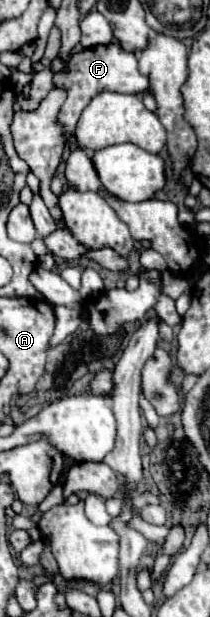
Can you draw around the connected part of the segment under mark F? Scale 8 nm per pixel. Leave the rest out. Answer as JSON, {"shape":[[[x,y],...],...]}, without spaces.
{"shape":[[[119,43],[99,45],[91,49],[83,49],[71,57],[71,71],[67,71],[67,101],[63,103],[63,111],[59,113],[59,123],[67,127],[67,139],[73,135],[75,125],[79,121],[81,111],[85,105],[101,91],[115,91],[115,93],[147,93],[149,79],[139,73],[137,57],[133,51],[121,49]]]}

